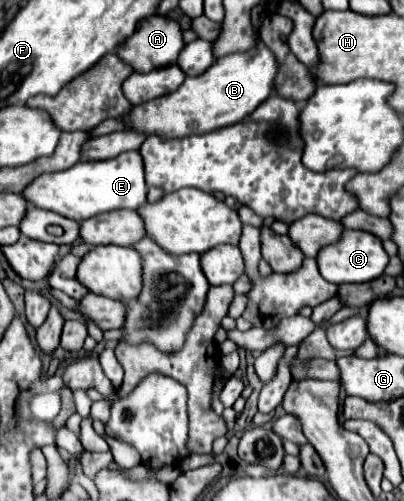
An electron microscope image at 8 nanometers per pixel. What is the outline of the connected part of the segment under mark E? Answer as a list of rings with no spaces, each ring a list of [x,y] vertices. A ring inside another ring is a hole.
[[[131,150],[109,160],[81,160],[75,164],[75,168],[67,168],[67,172],[49,172],[37,176],[23,188],[21,194],[31,206],[57,212],[77,222],[117,208],[137,210],[147,202],[143,158],[137,150]]]

